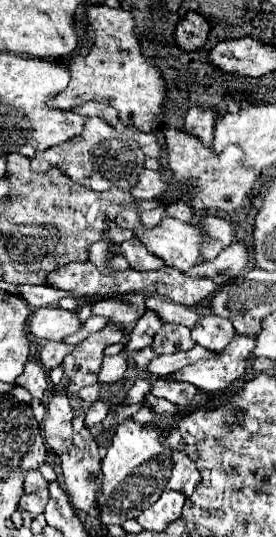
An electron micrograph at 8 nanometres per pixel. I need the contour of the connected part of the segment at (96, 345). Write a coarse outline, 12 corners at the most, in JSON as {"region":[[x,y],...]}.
{"region":[[106,326],[64,360],[62,386],[70,394],[98,382],[104,350],[124,332]]}

